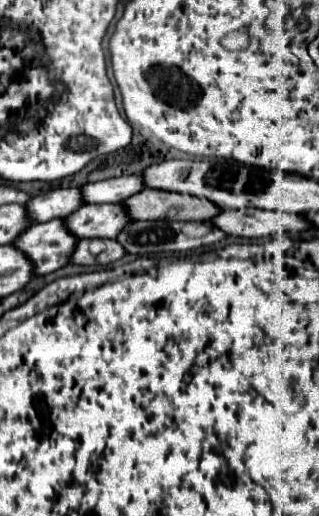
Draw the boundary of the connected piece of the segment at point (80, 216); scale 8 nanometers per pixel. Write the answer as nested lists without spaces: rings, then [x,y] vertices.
[[[87,203],[75,213],[71,213],[65,221],[67,229],[79,239],[85,239],[89,235],[103,235],[101,239],[115,239],[117,233],[109,231],[121,231],[121,227],[127,227],[127,223],[133,219],[125,215],[125,207],[121,207],[121,203]]]

